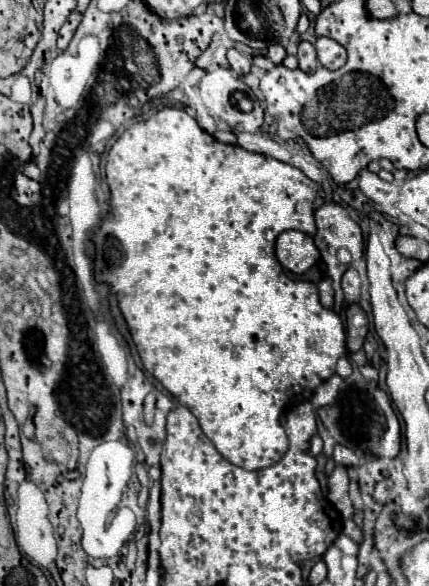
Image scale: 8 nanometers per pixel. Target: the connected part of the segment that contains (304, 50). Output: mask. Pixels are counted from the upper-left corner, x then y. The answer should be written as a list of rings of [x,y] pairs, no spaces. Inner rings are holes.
[[[301,42],[299,44],[299,52],[297,52],[297,58],[299,58],[299,68],[303,72],[315,72],[317,70],[317,52],[315,52],[315,46],[311,42]]]

